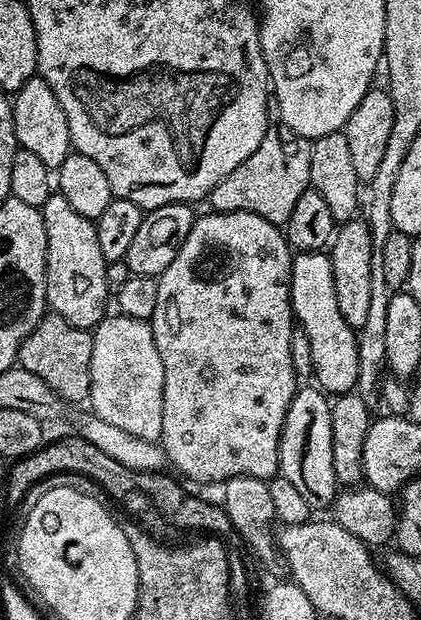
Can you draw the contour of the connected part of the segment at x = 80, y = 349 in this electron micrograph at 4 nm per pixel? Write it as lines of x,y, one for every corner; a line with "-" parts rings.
53,312
32,328
32,332
22,341
18,350
17,365
24,367
32,376
40,376
52,392
56,392
63,403
85,403
90,397
90,365
92,364
92,334
91,331
81,330
68,320

